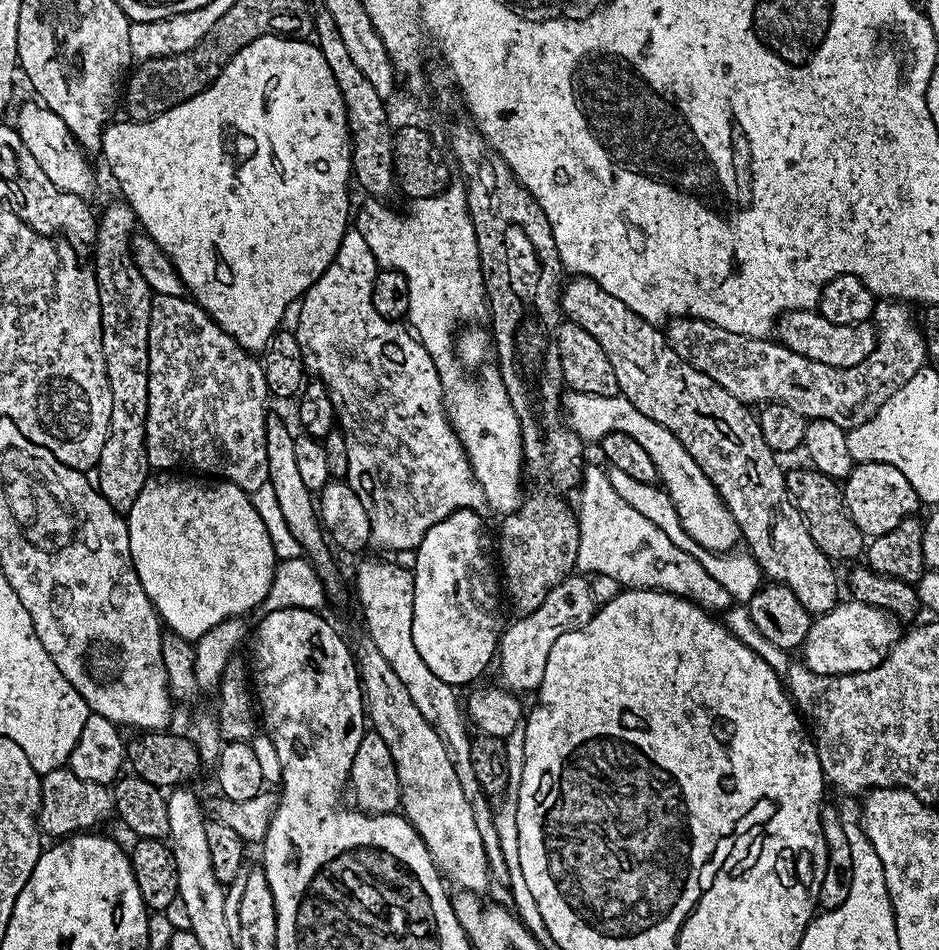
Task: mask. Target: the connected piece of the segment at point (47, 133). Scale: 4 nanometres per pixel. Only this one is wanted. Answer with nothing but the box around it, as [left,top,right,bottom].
[14,99,96,197]

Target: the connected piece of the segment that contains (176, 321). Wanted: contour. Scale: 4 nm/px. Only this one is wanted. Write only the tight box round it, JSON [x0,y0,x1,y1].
[144,295,270,474]

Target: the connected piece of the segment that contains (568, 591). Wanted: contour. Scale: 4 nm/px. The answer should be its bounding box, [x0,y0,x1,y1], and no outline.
[498,574,597,693]

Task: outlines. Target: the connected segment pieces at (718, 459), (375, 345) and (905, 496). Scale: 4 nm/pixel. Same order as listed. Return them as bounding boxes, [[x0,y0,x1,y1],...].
[[560,276,838,614],[294,230,485,553],[842,460,922,538]]

